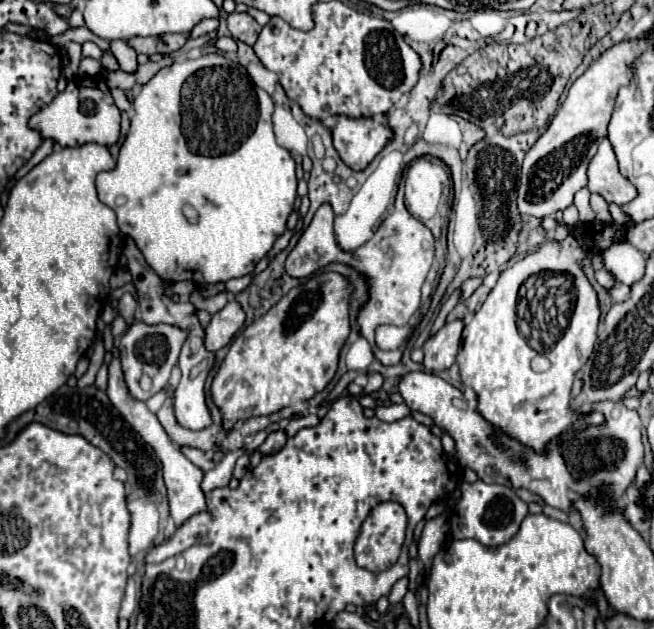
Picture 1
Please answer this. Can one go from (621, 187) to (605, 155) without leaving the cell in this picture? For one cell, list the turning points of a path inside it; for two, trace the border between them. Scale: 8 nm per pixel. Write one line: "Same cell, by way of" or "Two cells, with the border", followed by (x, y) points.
Same cell, by way of (606, 173)

